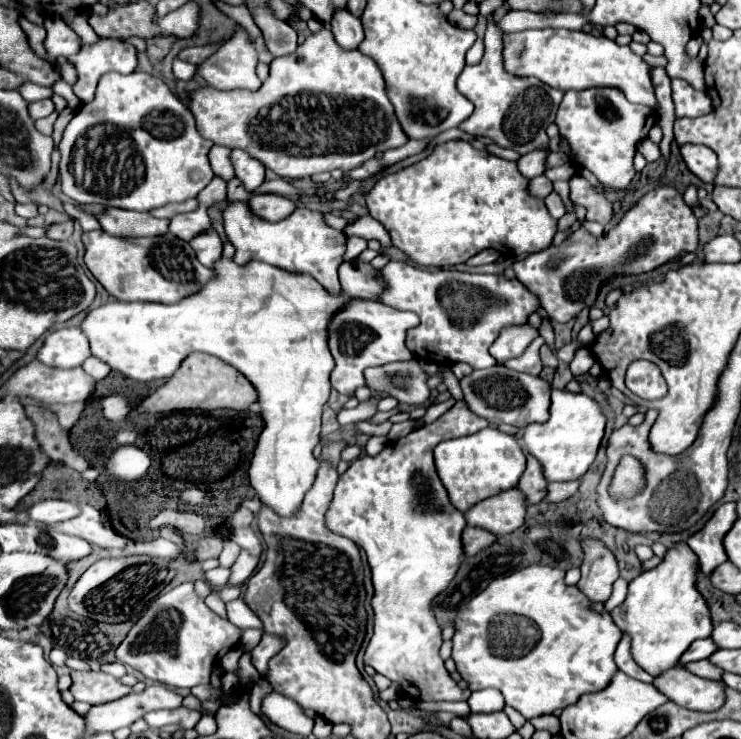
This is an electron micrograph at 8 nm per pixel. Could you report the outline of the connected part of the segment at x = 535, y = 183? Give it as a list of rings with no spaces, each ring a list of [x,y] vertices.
[[[536,176],[528,182],[528,192],[534,196],[534,198],[540,198],[544,200],[550,192],[552,192],[552,182],[544,176]]]

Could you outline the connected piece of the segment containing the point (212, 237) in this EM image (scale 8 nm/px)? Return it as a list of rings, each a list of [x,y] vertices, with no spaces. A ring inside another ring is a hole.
[[[214,230],[212,234],[200,234],[200,238],[192,238],[190,244],[198,260],[208,268],[212,268],[222,258],[222,242]]]

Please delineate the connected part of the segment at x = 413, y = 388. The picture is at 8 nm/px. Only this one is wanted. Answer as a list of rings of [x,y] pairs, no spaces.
[[[418,360],[392,362],[372,370],[366,370],[368,386],[372,390],[388,392],[398,402],[406,404],[426,404],[430,400],[430,388],[426,386],[426,374],[420,370]]]

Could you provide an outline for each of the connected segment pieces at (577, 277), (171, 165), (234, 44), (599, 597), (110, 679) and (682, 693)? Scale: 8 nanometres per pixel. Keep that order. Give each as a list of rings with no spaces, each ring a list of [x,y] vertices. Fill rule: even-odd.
[[[672,186],[650,190],[624,218],[602,238],[590,236],[578,228],[560,246],[550,246],[544,252],[530,254],[512,268],[516,278],[540,300],[540,306],[556,322],[572,320],[582,308],[592,306],[598,288],[606,278],[616,274],[650,272],[656,266],[676,260],[684,252],[698,248],[698,220],[692,208],[682,200],[682,194]]]
[[[144,72],[132,74],[104,74],[92,102],[80,106],[64,130],[58,144],[60,150],[60,186],[62,192],[78,204],[102,204],[124,210],[148,212],[172,202],[186,202],[196,198],[214,178],[208,162],[212,142],[196,132],[192,112],[182,104],[172,90],[156,76]],[[108,126],[116,132],[110,134]]]
[[[234,32],[234,36],[218,48],[198,68],[200,76],[216,90],[258,90],[262,82],[256,76],[256,50],[248,42],[246,32]]]
[[[582,538],[582,578],[578,588],[592,600],[592,602],[606,602],[612,592],[612,584],[618,578],[618,562],[612,550],[598,538]]]
[[[72,670],[70,692],[76,700],[88,704],[104,704],[116,698],[122,698],[132,692],[132,688],[120,684],[114,676],[106,672],[76,672]]]
[[[670,668],[654,678],[654,686],[672,702],[690,710],[718,710],[724,704],[724,684],[698,678],[684,668]]]

